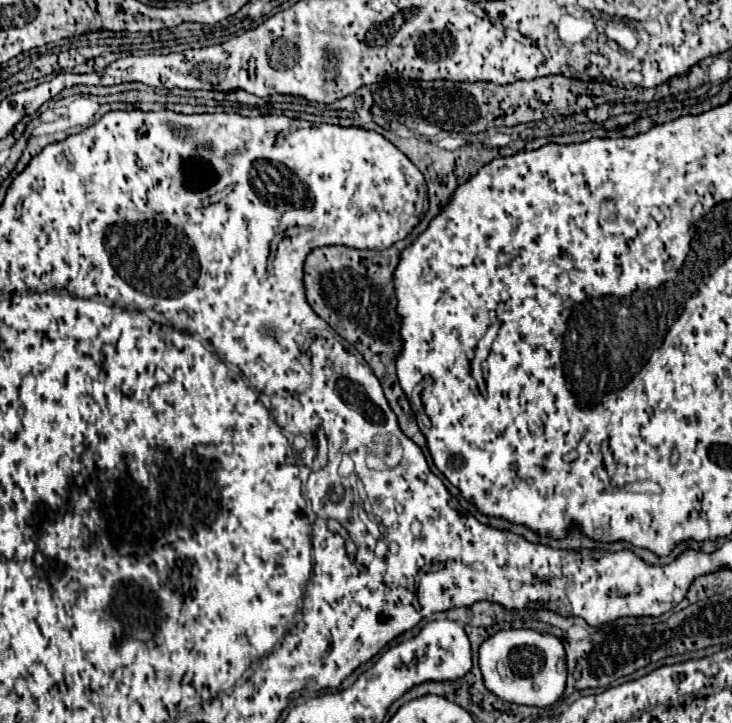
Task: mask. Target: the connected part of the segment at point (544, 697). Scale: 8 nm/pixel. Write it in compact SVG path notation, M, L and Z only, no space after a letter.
M509 629L499 631L485 639L479 647L479 669L485 687L497 697L533 707L553 705L565 689L565 673L559 671L559 663L565 661L563 645L553 635L543 635L531 629Z

